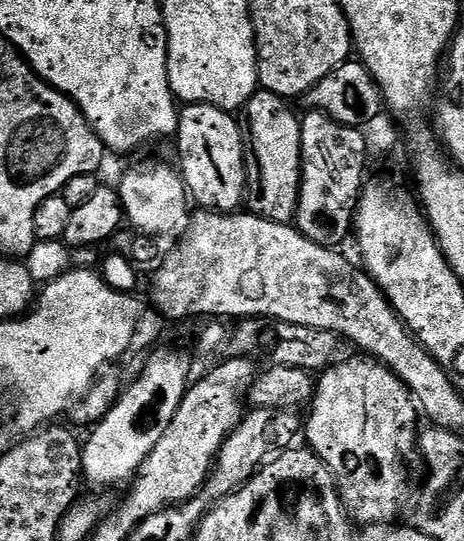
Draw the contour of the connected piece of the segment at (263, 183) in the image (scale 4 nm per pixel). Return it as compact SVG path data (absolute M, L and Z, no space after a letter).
M261 88L243 108L247 123L247 150L251 155L248 209L261 218L286 224L297 217L301 191L301 118L289 106L292 105L286 99Z

